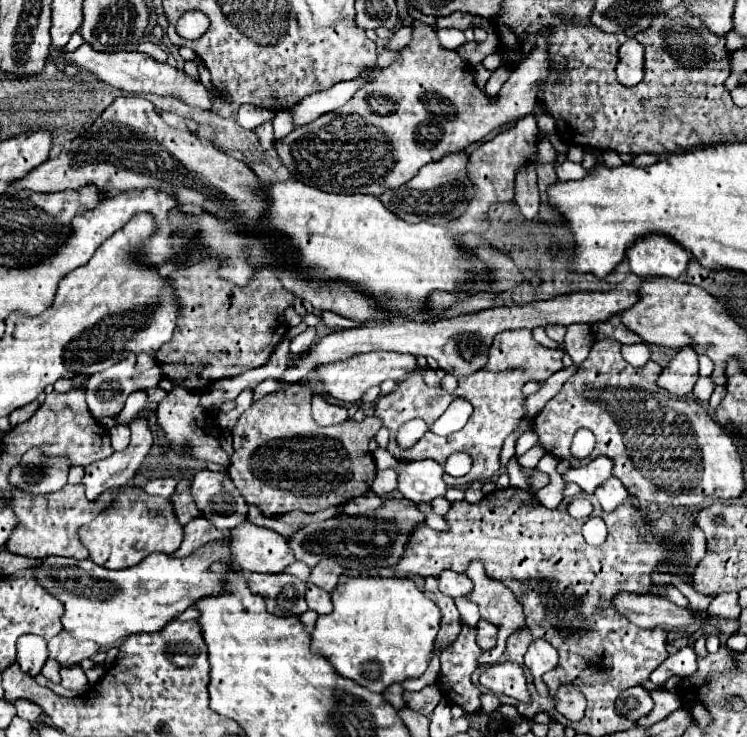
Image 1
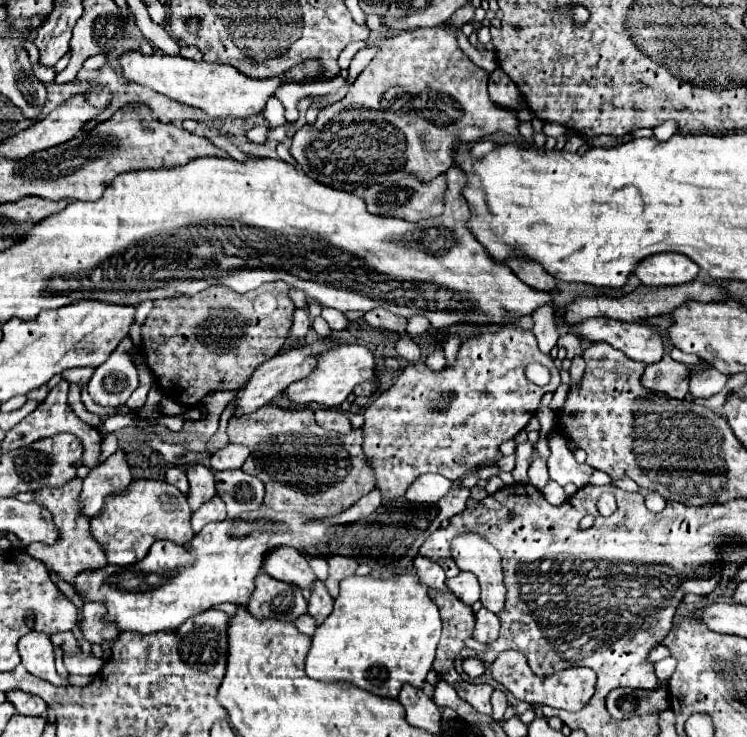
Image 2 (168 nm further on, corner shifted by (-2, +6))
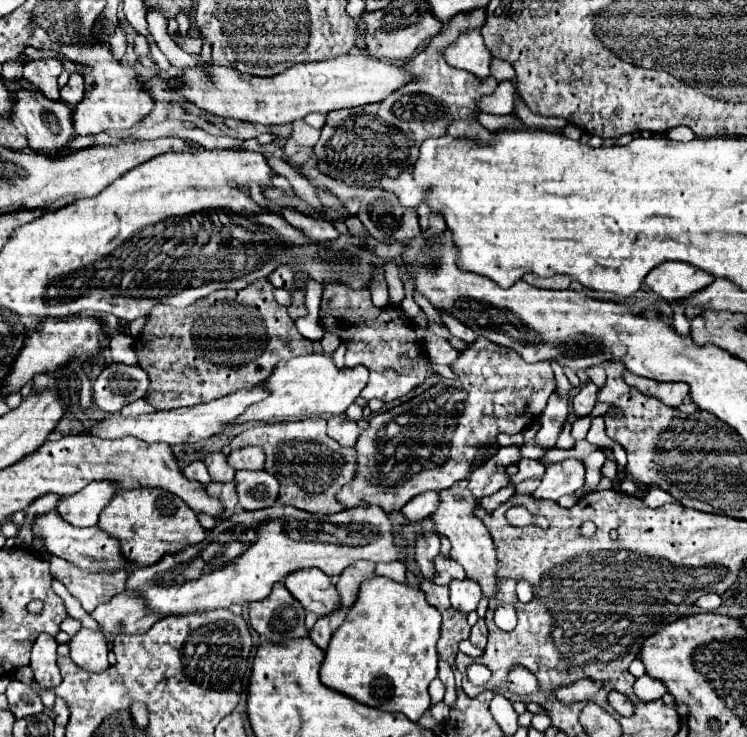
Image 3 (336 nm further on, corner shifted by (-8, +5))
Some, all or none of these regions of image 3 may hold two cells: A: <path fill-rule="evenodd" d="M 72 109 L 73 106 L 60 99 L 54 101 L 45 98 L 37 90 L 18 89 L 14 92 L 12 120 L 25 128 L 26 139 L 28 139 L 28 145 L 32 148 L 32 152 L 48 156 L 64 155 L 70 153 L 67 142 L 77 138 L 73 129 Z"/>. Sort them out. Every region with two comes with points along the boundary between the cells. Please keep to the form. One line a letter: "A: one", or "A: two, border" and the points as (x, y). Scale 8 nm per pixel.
A: one

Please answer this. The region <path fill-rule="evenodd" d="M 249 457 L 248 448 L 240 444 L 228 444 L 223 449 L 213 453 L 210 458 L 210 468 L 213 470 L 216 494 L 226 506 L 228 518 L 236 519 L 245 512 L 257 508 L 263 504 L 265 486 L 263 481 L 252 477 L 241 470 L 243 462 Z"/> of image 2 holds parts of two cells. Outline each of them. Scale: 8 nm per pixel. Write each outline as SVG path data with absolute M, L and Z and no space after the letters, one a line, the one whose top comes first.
M228 444L213 453L210 468L214 471L239 469L249 457L248 448L240 444Z
M241 468L214 471L216 494L226 506L228 518L236 519L245 512L263 504L265 486L263 481L244 473Z

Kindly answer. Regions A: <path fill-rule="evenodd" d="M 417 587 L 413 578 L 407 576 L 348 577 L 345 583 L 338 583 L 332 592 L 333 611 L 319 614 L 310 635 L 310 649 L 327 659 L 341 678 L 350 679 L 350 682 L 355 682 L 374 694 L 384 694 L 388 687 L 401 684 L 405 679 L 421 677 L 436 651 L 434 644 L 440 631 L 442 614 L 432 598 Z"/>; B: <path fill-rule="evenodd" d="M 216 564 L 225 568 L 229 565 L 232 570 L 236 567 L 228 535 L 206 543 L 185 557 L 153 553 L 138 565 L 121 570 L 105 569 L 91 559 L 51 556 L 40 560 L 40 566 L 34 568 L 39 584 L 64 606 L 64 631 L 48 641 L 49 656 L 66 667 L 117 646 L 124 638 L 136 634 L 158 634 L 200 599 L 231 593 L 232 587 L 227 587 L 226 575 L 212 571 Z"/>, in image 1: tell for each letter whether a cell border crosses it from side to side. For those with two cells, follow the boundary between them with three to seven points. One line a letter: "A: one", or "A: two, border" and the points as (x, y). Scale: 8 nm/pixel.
A: one
B: two, border (64, 631), (66, 630), (79, 640), (93, 640), (101, 649)

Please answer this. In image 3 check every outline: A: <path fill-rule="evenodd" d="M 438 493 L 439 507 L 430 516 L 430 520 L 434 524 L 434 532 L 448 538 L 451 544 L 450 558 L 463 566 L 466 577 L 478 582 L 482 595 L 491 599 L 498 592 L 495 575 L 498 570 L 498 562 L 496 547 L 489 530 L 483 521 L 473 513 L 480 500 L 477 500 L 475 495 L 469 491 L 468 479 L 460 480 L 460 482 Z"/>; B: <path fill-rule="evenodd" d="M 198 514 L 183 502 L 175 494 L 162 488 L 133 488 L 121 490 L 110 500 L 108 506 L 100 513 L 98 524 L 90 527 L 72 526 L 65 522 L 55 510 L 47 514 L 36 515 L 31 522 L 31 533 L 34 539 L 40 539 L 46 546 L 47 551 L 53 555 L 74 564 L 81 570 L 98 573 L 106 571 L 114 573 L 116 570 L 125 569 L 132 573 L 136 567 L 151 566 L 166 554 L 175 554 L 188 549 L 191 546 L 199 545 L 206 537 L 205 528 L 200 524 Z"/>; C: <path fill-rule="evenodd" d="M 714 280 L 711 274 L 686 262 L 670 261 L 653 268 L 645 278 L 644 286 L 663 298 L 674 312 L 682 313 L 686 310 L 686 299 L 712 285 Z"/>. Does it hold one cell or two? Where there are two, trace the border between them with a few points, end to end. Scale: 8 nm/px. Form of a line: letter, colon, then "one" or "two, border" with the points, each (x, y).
A: one
B: two, border (96, 524), (117, 540), (121, 552), (133, 567)
C: one

